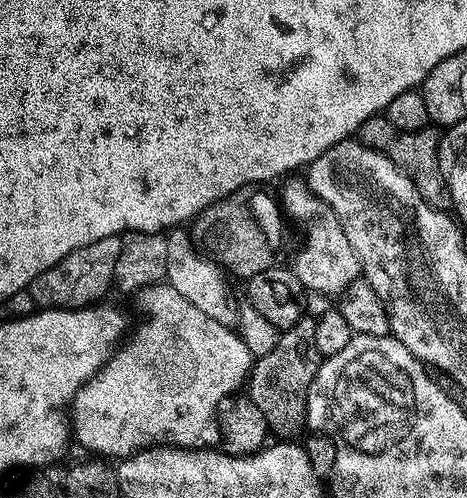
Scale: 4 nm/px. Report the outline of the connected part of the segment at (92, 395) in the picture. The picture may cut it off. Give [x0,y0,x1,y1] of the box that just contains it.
[70,283,254,458]

